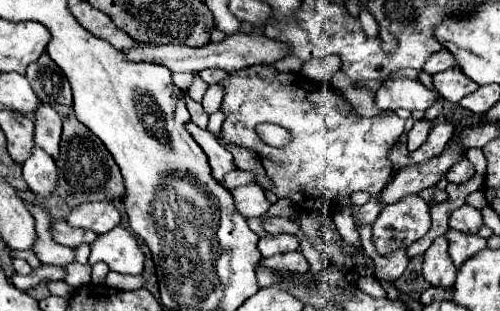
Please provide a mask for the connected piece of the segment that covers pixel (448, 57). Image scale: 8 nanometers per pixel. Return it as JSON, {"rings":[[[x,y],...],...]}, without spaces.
{"rings":[[[441,49],[441,51],[433,53],[433,55],[427,59],[427,63],[423,65],[423,71],[427,71],[429,75],[433,75],[433,73],[439,73],[439,71],[449,69],[449,67],[455,67],[455,65],[457,65],[457,63],[455,63],[453,55],[451,55],[449,51]]]}

